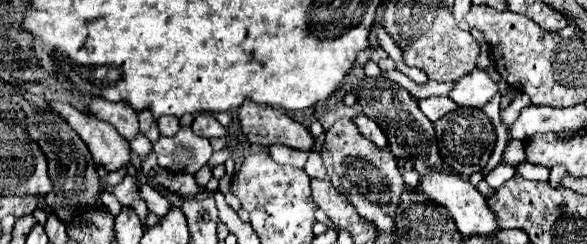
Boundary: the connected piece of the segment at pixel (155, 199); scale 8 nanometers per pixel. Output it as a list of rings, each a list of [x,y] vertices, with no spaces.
[[[141,183],[139,185],[139,193],[141,193],[141,199],[147,203],[147,207],[157,215],[157,217],[163,217],[167,213],[167,209],[171,207],[171,203],[151,185],[147,183]]]

